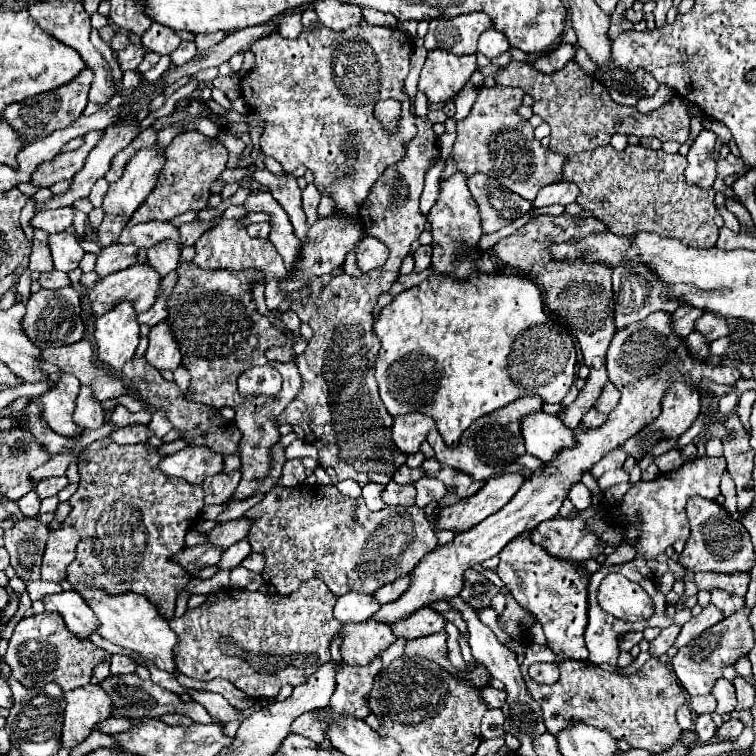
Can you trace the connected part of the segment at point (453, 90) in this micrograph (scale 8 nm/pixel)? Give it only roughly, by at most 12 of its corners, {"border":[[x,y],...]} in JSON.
{"border":[[430,50],[418,90],[446,102],[464,88],[476,54]]}

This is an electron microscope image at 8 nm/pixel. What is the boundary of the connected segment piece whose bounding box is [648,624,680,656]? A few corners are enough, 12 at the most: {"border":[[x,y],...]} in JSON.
{"border":[[672,624],[650,642],[652,656],[668,652],[680,626]]}

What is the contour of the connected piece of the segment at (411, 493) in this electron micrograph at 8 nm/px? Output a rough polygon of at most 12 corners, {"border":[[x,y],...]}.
{"border":[[390,482],[382,492],[388,506],[412,506],[416,488]]}

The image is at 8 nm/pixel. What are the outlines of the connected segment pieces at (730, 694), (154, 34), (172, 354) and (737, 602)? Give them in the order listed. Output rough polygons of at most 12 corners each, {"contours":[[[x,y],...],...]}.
{"contours":[[[718,678],[712,694],[716,712],[732,712],[736,694],[732,682]],[[152,24],[140,40],[144,48],[172,54],[180,44],[174,30]],[[160,322],[150,330],[146,360],[156,368],[178,368],[182,354]],[[710,590],[712,604],[724,616],[732,616],[744,606],[742,596]]]}

